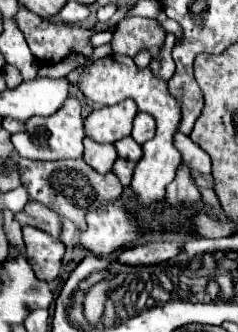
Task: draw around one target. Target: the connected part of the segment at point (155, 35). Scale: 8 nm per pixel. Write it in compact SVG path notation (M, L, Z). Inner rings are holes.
M128 17L118 23L112 39L112 51L134 57L140 49L148 49L152 55L158 55L158 47L164 39L164 29L154 19Z

